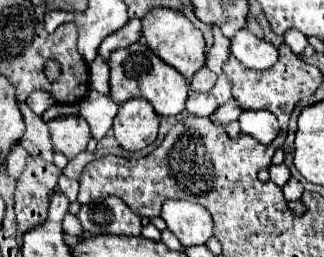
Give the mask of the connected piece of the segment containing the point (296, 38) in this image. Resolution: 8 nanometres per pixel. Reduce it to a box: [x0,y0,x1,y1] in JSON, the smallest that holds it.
[284,30,308,54]

